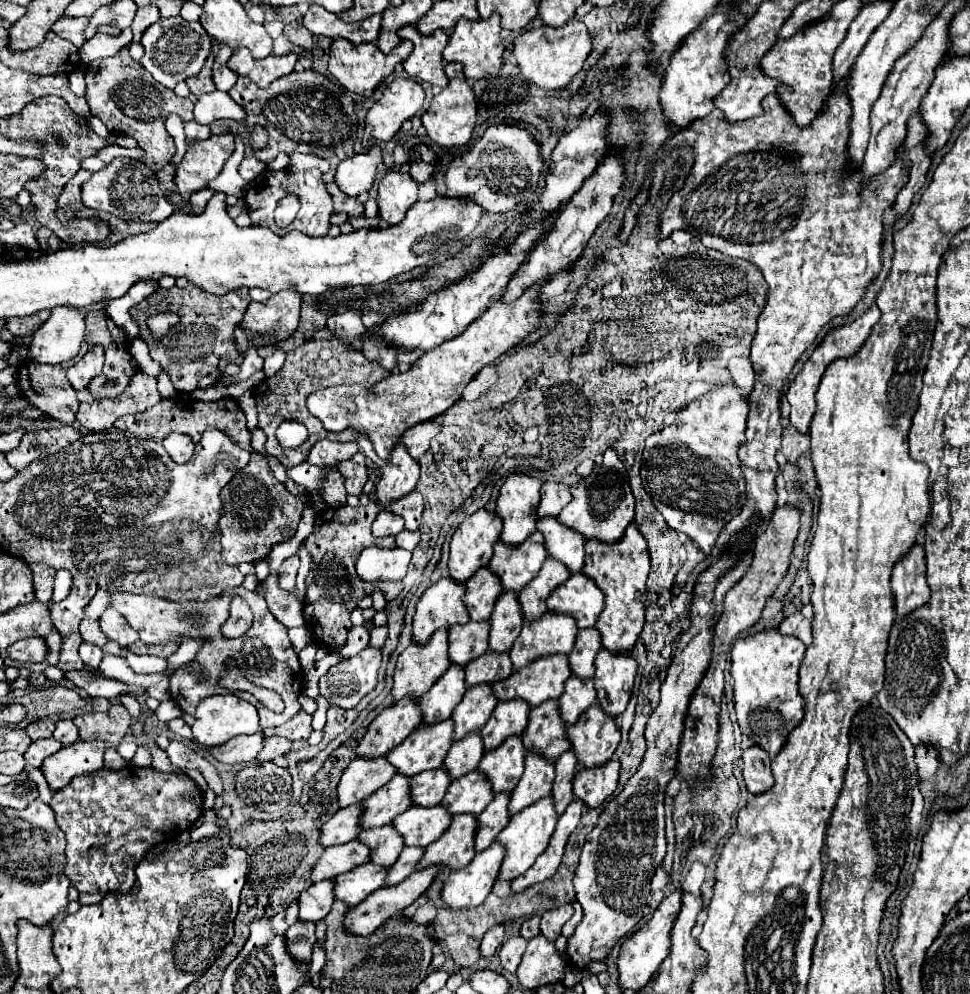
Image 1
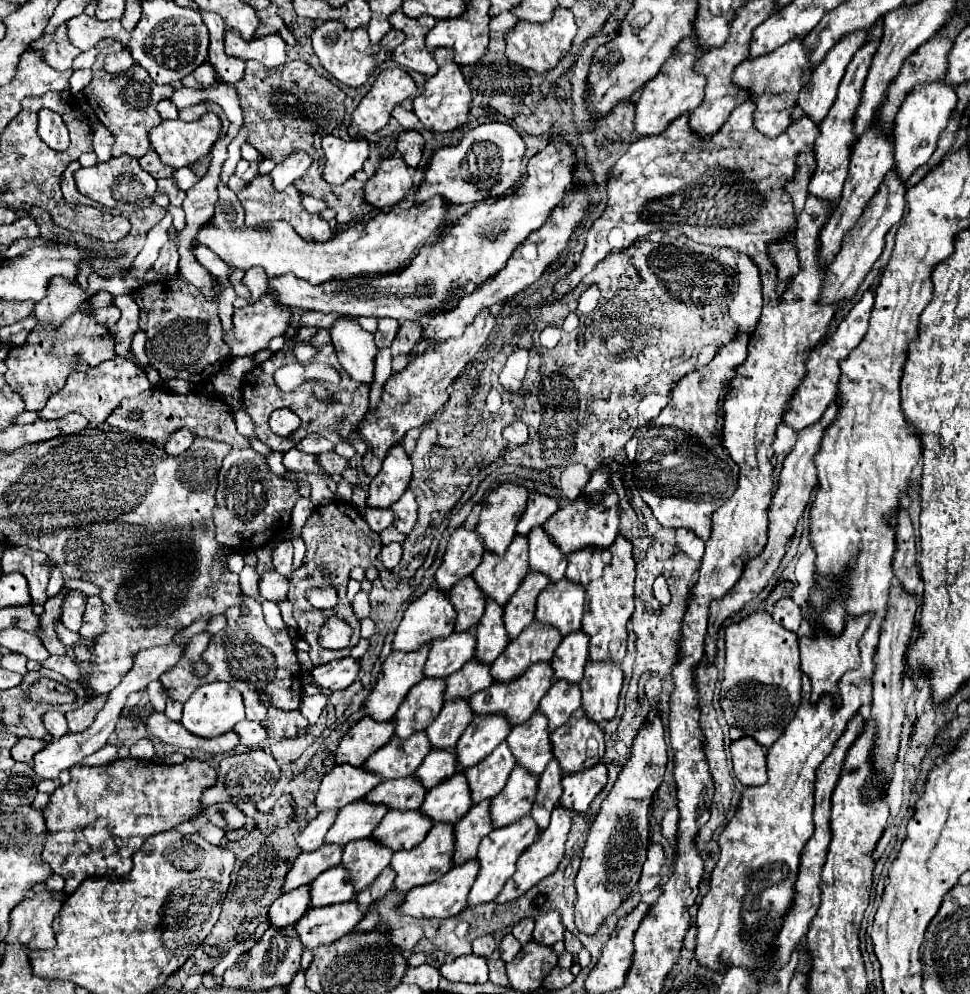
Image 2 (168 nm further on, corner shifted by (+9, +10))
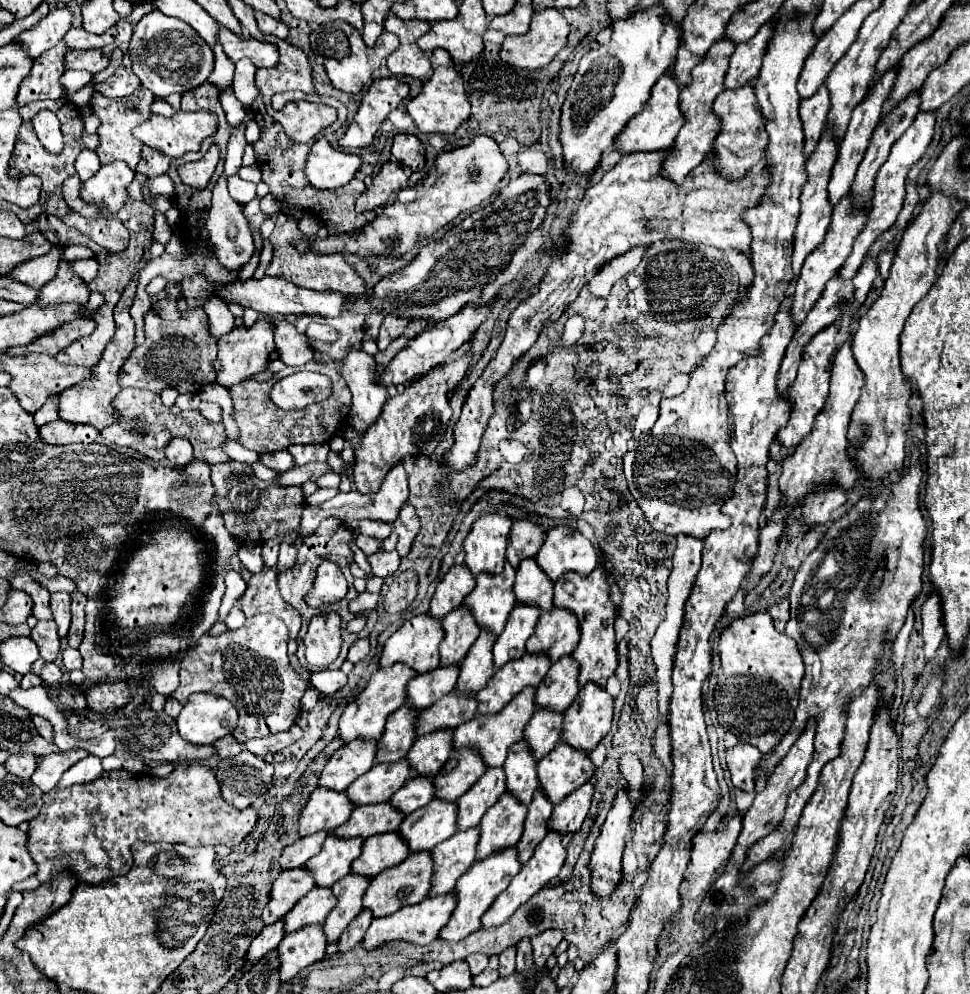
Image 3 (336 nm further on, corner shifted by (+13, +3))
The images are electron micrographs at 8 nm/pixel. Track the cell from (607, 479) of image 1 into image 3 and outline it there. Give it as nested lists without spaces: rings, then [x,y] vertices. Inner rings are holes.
[[[556,526],[548,530],[546,540],[536,554],[538,566],[558,580],[564,572],[578,572],[588,576],[598,566],[598,554],[594,544],[570,526]]]

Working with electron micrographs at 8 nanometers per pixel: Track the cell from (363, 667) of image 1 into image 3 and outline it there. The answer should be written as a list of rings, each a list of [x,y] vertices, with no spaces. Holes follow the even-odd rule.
[[[326,668],[326,670],[314,672],[310,680],[324,696],[332,696],[346,686],[346,674],[342,670],[328,670]]]

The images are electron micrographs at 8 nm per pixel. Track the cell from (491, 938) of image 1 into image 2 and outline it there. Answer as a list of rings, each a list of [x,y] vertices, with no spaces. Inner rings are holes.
[[[486,935],[486,937],[480,937],[474,941],[474,955],[480,955],[480,957],[490,957],[496,949],[496,941],[492,935]]]

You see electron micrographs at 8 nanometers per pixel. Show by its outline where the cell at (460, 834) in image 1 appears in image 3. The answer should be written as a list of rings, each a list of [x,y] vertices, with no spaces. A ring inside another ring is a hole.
[[[410,854],[404,862],[396,864],[392,870],[384,870],[372,878],[366,894],[364,894],[364,908],[370,908],[374,916],[388,916],[396,910],[422,902],[432,888],[432,854]]]

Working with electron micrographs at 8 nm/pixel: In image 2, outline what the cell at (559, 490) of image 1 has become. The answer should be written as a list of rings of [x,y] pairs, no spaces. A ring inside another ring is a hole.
[[[534,495],[528,497],[528,507],[522,513],[518,525],[516,525],[516,535],[528,535],[534,527],[540,527],[546,523],[554,513],[558,511],[558,501],[548,495]]]

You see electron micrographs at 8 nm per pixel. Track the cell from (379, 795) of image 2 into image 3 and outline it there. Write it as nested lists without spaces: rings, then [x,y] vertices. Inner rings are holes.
[[[380,802],[376,806],[356,806],[350,814],[350,820],[334,830],[336,836],[342,838],[354,838],[354,836],[374,836],[378,832],[392,832],[400,822],[404,820],[404,814],[396,810],[390,802]]]

